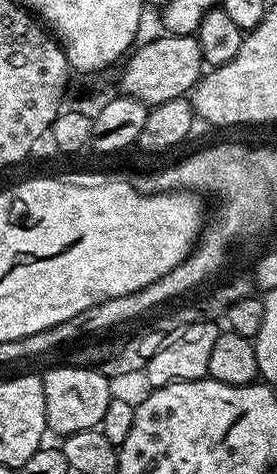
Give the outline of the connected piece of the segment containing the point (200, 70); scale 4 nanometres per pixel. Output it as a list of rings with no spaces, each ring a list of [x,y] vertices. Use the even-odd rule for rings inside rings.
[[[159,34],[156,40],[141,44],[126,57],[122,65],[124,68],[121,92],[124,96],[132,96],[142,104],[154,106],[178,96],[187,96],[204,75],[203,54],[195,36]]]

